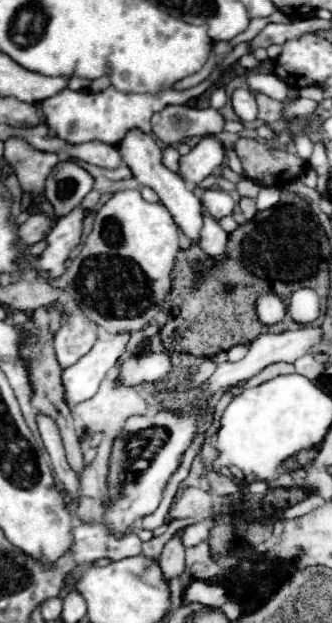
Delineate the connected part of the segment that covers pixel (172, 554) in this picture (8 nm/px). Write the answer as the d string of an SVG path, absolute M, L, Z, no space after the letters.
M178 530L164 546L158 562L164 570L164 578L166 580L172 580L174 576L180 576L184 572L184 544L182 544L182 530Z

